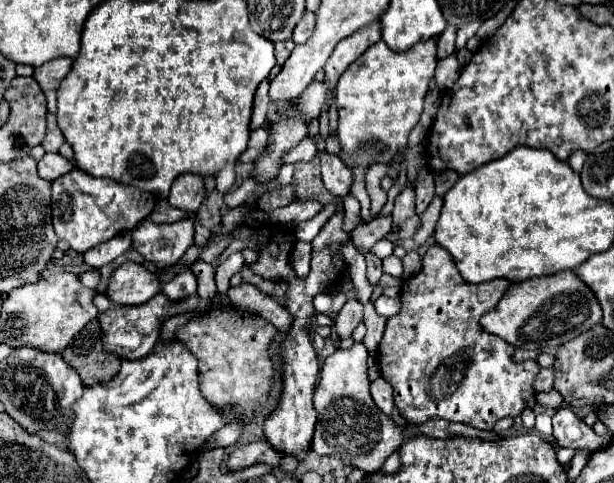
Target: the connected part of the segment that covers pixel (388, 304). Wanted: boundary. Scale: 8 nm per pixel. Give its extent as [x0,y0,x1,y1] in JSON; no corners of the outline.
[374,297,400,317]

